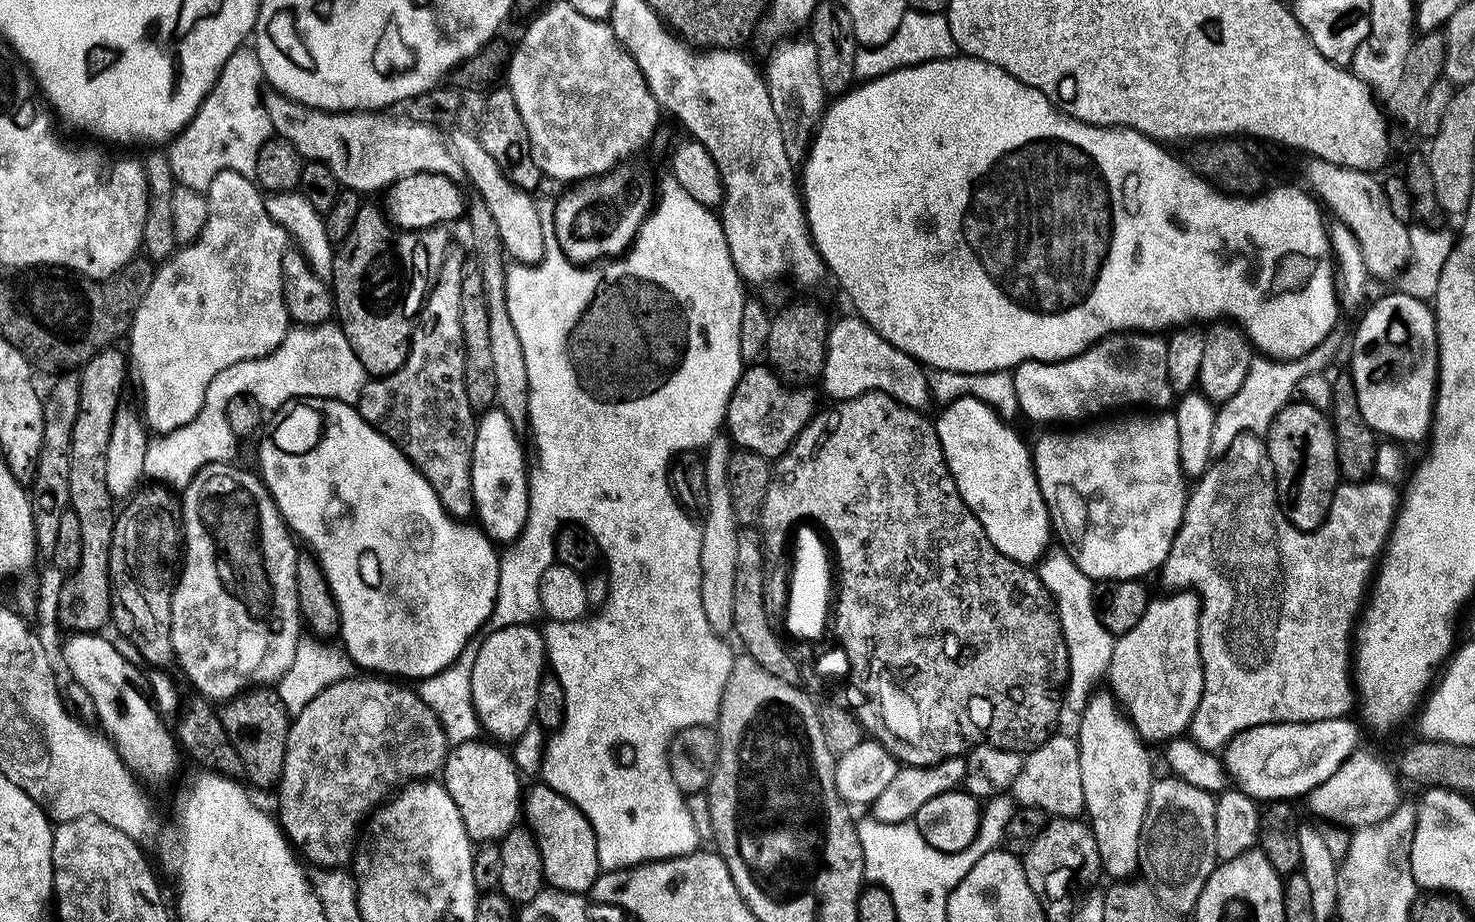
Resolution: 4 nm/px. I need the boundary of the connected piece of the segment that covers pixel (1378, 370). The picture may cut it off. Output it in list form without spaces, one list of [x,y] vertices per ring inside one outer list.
[[[1393,290],[1389,296],[1381,298],[1377,304],[1372,304],[1364,312],[1364,317],[1360,320],[1360,325],[1356,328],[1356,333],[1352,336],[1352,384],[1354,395],[1358,398],[1358,406],[1362,406],[1362,418],[1377,434],[1384,438],[1391,438],[1396,442],[1402,440],[1420,440],[1429,435],[1432,427],[1432,405],[1436,402],[1436,381],[1438,379],[1438,365],[1440,363],[1440,351],[1436,345],[1436,313],[1425,301],[1414,298],[1410,294]]]

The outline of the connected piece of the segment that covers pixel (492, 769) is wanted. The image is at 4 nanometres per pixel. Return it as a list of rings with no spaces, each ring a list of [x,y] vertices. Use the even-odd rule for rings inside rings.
[[[477,738],[449,747],[442,769],[442,783],[450,798],[454,798],[458,814],[462,814],[469,838],[473,842],[499,842],[521,819],[522,776],[507,751],[495,748],[500,747],[495,743],[483,744],[482,741]]]

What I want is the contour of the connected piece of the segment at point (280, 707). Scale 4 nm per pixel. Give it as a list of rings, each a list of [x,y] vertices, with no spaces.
[[[253,686],[227,701],[219,709],[219,713],[234,750],[238,750],[238,758],[242,758],[247,783],[253,789],[275,789],[279,785],[282,766],[286,762],[286,738],[290,723],[290,715],[279,691],[272,686]]]

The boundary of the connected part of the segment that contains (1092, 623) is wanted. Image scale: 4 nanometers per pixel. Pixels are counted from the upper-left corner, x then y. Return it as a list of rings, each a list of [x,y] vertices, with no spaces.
[[[1054,548],[1046,552],[1045,557],[1039,561],[1036,573],[1056,601],[1063,638],[1067,646],[1068,683],[1065,685],[1062,700],[1067,711],[1069,709],[1073,714],[1079,714],[1084,712],[1086,705],[1088,705],[1088,700],[1095,687],[1094,682],[1099,677],[1101,679],[1108,671],[1110,658],[1113,656],[1115,637],[1098,620],[1095,606],[1095,587],[1092,578],[1083,574],[1082,570],[1078,570],[1077,564],[1069,558],[1064,549]]]

